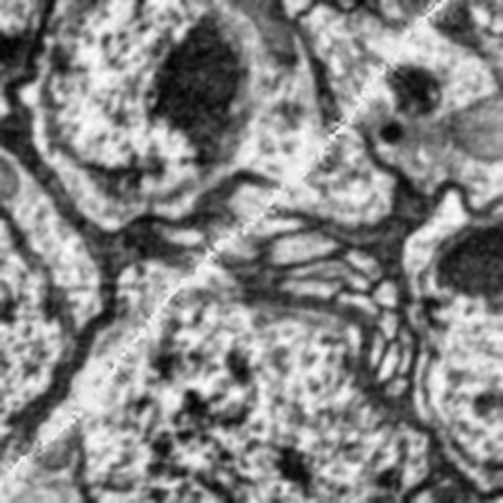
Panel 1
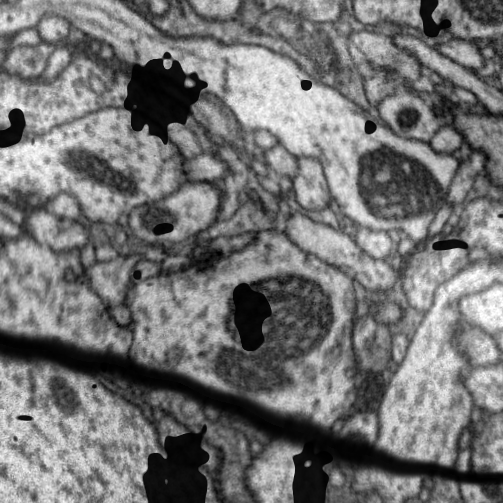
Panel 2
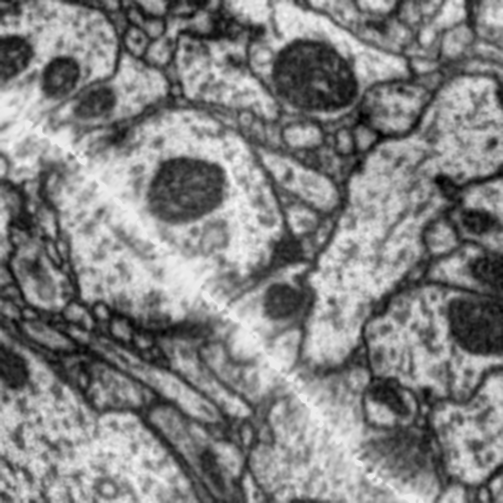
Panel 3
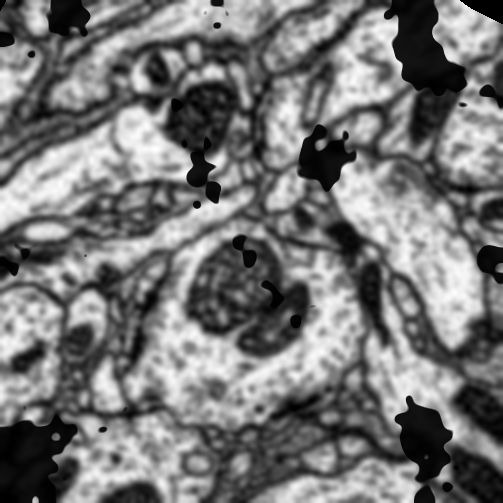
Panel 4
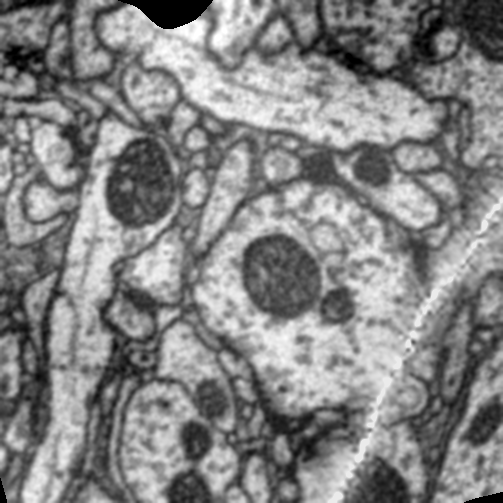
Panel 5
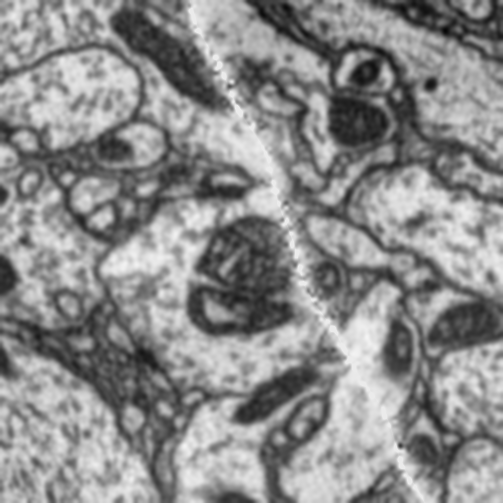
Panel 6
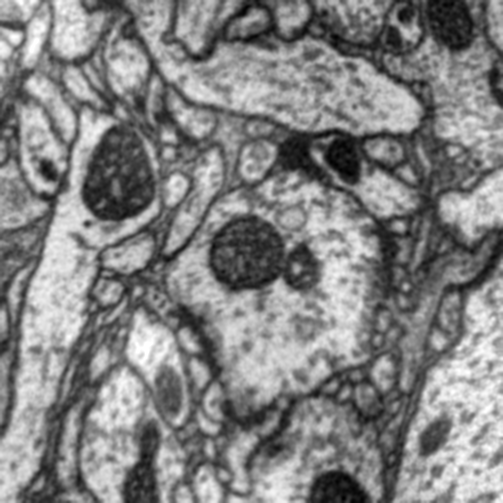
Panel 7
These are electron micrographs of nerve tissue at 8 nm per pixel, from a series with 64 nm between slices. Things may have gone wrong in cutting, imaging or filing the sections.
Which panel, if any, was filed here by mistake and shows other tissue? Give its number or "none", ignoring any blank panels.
1

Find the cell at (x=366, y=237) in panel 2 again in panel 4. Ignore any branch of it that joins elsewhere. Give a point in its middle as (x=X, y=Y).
(x=233, y=175)

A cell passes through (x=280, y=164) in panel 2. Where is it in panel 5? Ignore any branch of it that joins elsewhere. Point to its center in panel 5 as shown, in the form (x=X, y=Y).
(x=135, y=319)

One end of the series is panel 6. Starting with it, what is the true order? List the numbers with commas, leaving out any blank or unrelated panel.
6, 4, 2, 7, 5, 3

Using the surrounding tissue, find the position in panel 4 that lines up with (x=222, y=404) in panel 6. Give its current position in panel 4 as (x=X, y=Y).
(x=367, y=358)

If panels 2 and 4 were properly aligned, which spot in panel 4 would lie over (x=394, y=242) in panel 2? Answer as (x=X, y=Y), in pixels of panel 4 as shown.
(x=243, y=152)

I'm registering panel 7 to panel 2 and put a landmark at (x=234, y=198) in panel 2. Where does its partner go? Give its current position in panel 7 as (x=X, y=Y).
(x=142, y=318)

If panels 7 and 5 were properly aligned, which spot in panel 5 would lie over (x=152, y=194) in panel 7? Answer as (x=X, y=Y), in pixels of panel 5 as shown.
(x=172, y=196)

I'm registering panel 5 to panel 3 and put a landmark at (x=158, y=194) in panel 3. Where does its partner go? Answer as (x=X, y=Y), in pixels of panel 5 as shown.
(x=291, y=302)

